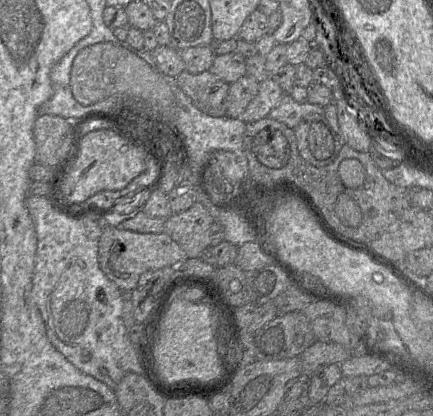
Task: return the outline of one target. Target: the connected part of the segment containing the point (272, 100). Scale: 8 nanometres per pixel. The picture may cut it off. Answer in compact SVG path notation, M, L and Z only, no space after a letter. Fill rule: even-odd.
M273 77L260 82L258 94L250 101L243 114L239 117L245 123L265 118L279 104L285 92Z

